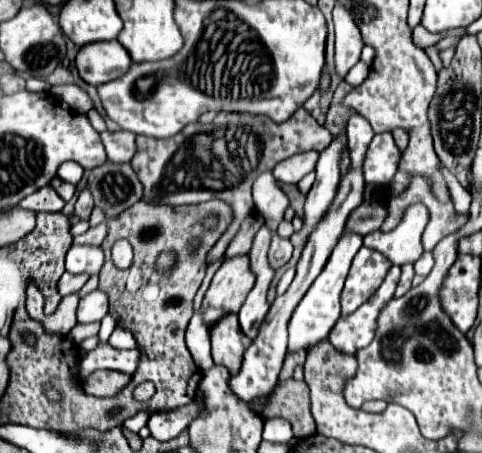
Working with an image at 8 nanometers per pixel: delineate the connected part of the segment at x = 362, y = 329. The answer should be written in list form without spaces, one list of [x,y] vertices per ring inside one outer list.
[[[392,265],[378,291],[364,305],[360,305],[360,309],[336,321],[328,339],[338,351],[354,355],[360,347],[366,347],[372,341],[376,329],[376,315],[380,313],[380,307],[384,307],[384,303],[392,299],[392,291],[396,289],[398,277],[400,277],[400,267]]]

